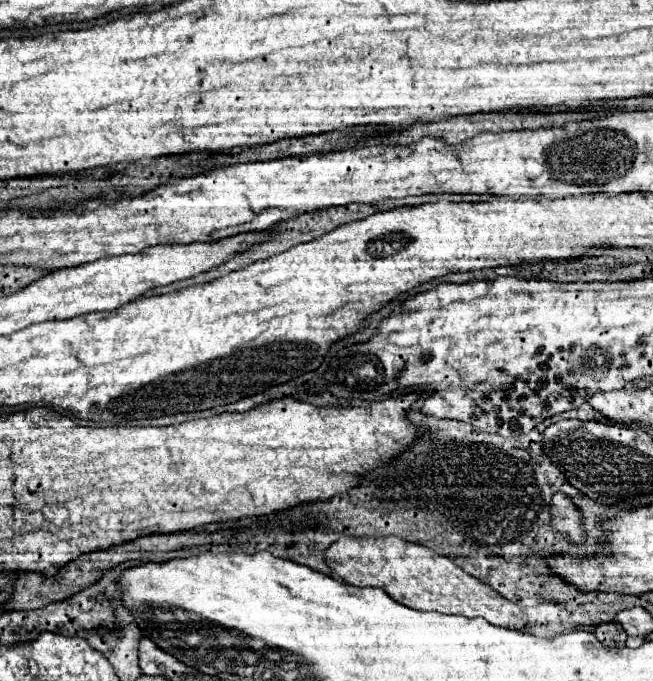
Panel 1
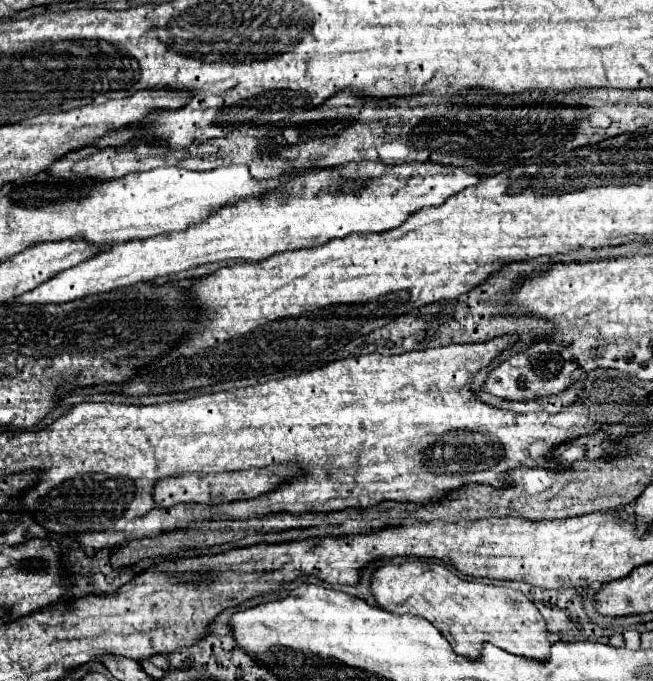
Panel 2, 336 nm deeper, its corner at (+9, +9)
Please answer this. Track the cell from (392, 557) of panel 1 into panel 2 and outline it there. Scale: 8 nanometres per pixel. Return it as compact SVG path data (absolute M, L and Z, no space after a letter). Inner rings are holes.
M421 560L379 568L373 574L371 590L383 610L429 620L447 638L455 654L469 660L477 660L479 654L483 654L485 642L491 642L509 654L533 658L537 662L549 660L551 642L547 640L545 620L535 604L519 590L467 582L457 578L443 564L425 566Z

